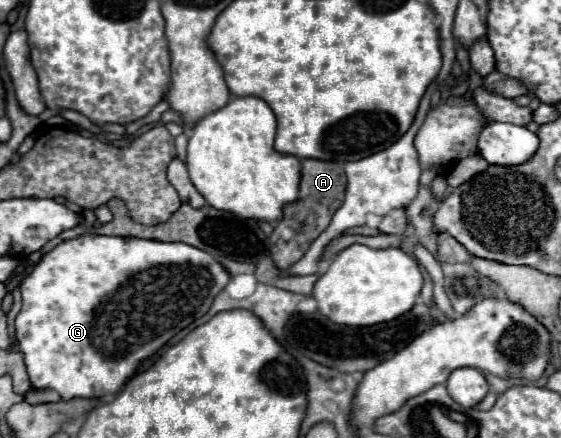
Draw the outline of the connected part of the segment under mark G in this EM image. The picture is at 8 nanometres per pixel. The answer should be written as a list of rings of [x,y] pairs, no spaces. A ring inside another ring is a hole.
[[[90,232],[64,240],[36,264],[20,286],[22,310],[16,316],[16,348],[24,354],[32,388],[56,390],[62,400],[116,394],[144,360],[154,356],[182,328],[204,316],[230,280],[232,276],[214,256],[182,242],[118,238]]]

